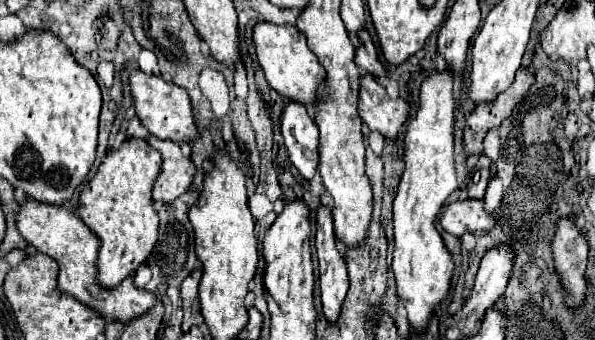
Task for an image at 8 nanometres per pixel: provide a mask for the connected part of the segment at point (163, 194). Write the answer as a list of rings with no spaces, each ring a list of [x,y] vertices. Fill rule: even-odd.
[[[148,137],[148,143],[162,153],[162,173],[154,185],[152,197],[156,203],[172,203],[190,189],[196,167],[188,157],[182,155],[178,143],[156,137]]]

